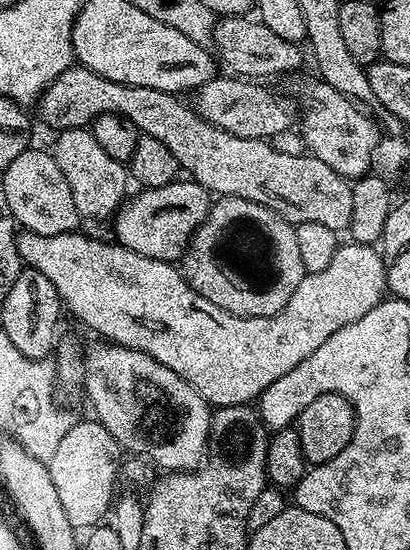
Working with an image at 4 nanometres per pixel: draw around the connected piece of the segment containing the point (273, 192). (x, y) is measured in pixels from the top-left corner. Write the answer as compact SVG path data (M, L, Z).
M77 63L73 68L63 71L63 75L59 75L50 83L48 90L39 98L39 106L41 105L42 119L53 128L53 131L83 129L96 117L117 113L132 123L137 128L138 134L159 139L171 151L171 155L175 155L178 166L184 172L186 169L189 172L186 174L209 190L210 194L251 199L251 203L259 203L275 211L294 226L303 223L323 223L323 227L331 227L338 231L348 230L351 223L353 186L346 177L339 175L339 171L327 167L323 159L312 155L287 155L286 152L277 151L268 140L239 138L238 135L229 134L202 119L195 108L188 104L185 106L181 101L184 100L178 94L155 91L155 87L120 85L111 79L103 79L99 74Z

